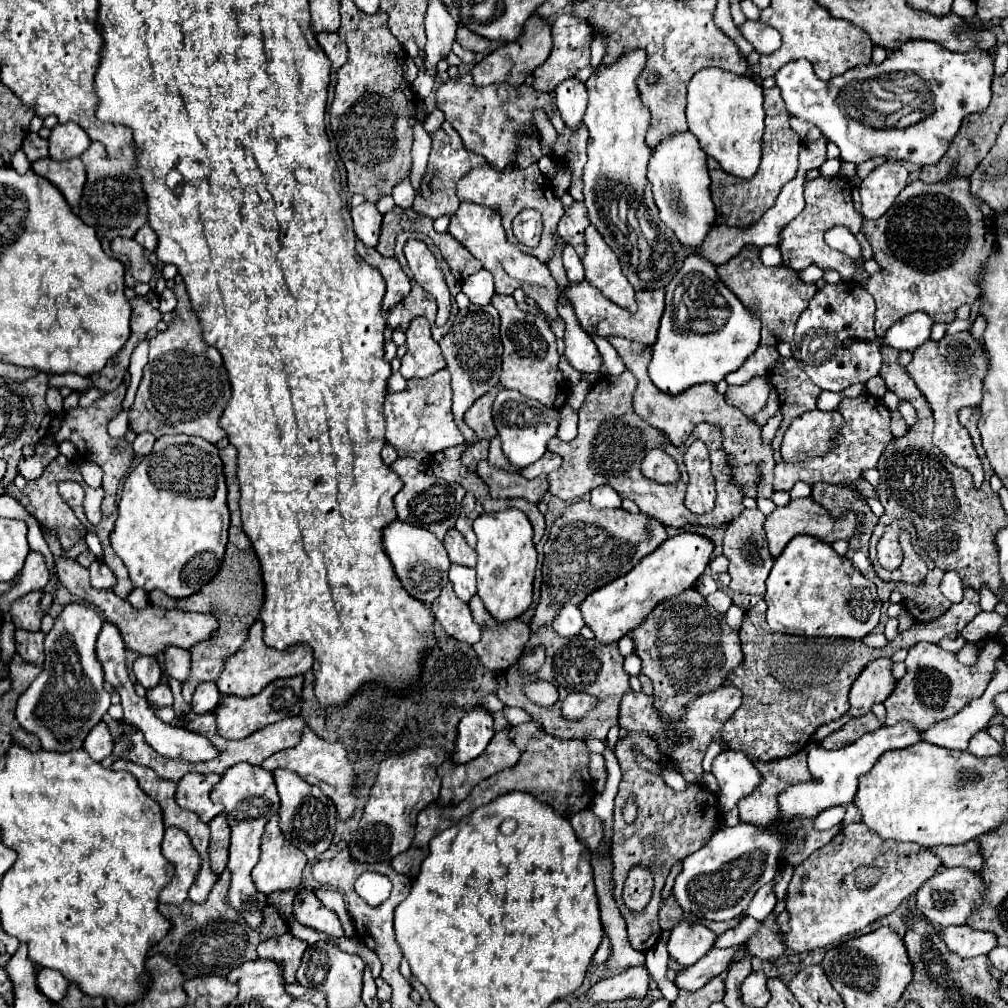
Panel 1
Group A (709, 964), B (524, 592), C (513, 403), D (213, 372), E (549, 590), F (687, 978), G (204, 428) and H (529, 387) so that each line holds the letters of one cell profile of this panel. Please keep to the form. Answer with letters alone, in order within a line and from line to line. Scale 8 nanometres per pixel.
A F
B
C
D G
E
H

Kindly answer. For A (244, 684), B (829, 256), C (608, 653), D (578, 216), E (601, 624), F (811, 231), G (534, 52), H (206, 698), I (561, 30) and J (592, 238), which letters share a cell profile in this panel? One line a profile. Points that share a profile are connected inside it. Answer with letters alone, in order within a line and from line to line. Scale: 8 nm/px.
A
B F
C
D
E
G
H
I
J

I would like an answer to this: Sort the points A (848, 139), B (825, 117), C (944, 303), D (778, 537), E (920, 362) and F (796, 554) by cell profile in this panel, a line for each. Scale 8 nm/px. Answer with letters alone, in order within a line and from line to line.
A B
C
D
E
F

